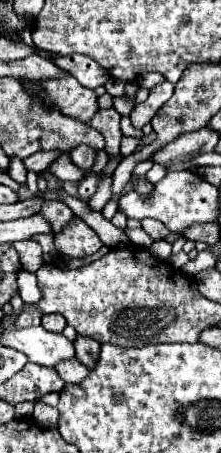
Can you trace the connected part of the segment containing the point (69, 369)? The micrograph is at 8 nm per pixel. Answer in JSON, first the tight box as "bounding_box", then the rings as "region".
{"bounding_box":[55,359,89,383],"region":[[[77,359],[73,361],[61,361],[61,365],[57,365],[55,369],[59,373],[59,377],[65,381],[65,383],[81,383],[87,375],[89,375],[89,369],[85,369],[85,365],[81,365]]]}

